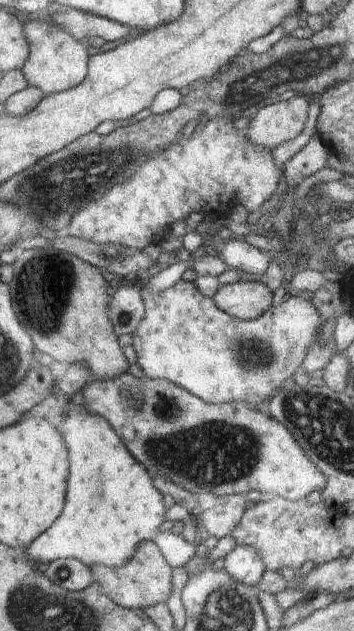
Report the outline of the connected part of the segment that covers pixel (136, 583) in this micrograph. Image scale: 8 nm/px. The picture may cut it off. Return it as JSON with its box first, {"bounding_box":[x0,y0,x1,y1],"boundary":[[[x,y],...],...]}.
{"bounding_box":[92,541,172,610],"boundary":[[[152,541],[140,542],[132,558],[120,567],[92,567],[94,579],[100,584],[108,598],[118,606],[130,610],[144,610],[146,606],[166,603],[172,592],[172,566],[166,562],[157,544]]]}

